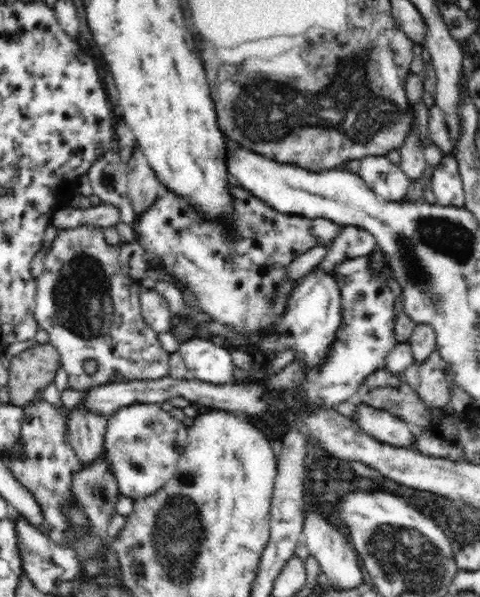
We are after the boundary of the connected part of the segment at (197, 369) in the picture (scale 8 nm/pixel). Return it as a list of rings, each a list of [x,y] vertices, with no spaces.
[[[194,338],[180,344],[178,353],[191,372],[191,378],[209,385],[236,383],[233,377],[232,352],[211,339]]]

